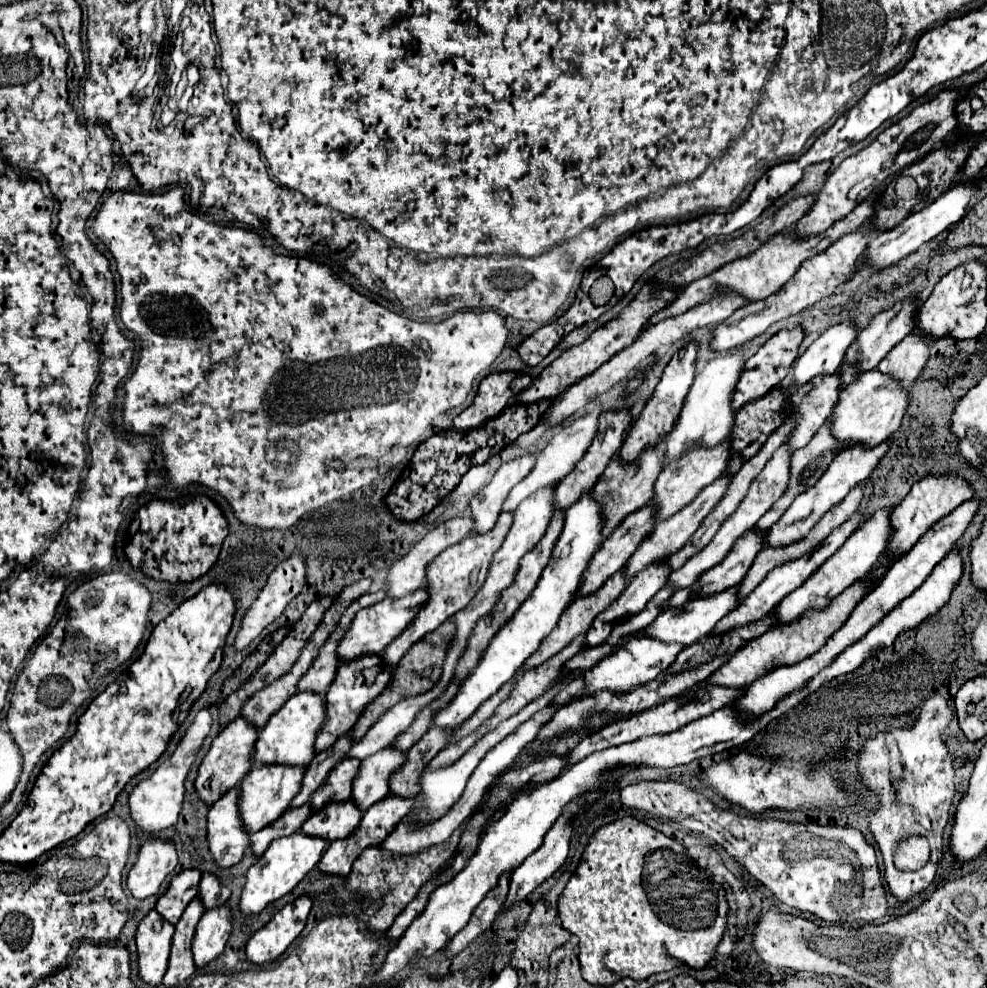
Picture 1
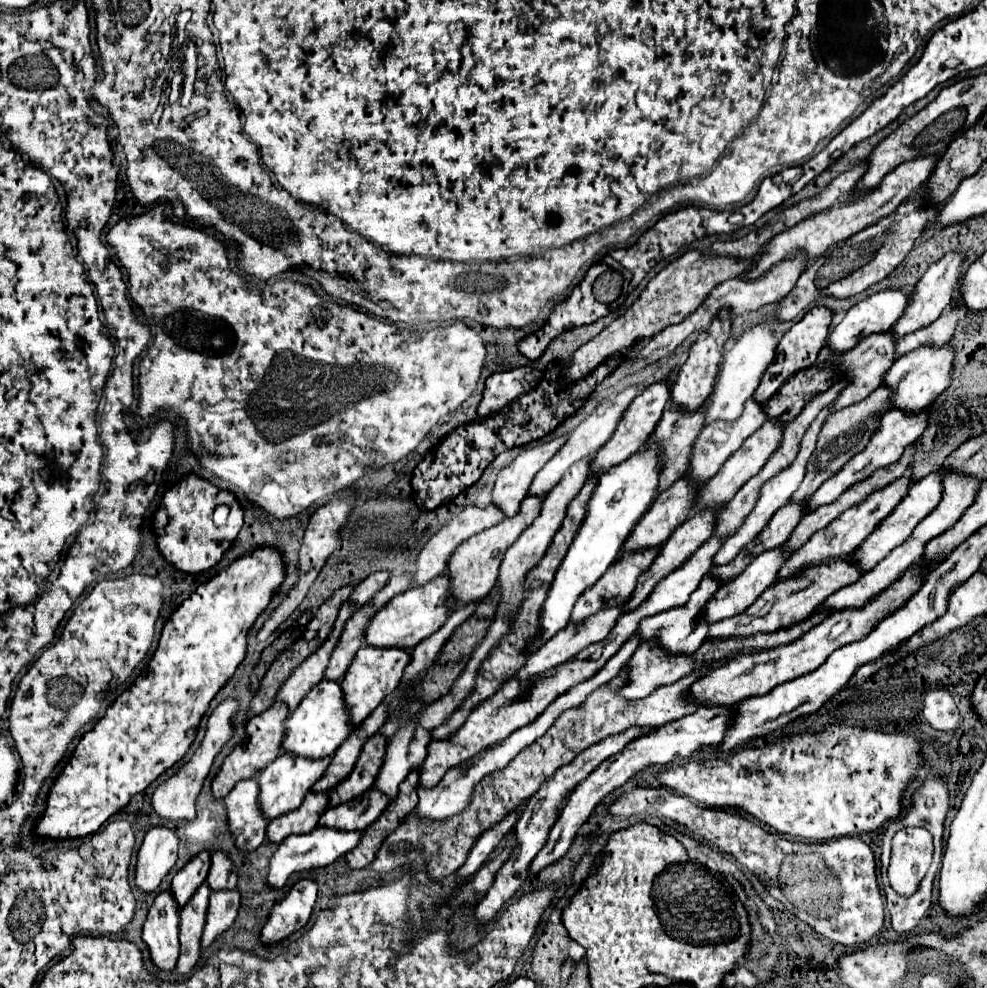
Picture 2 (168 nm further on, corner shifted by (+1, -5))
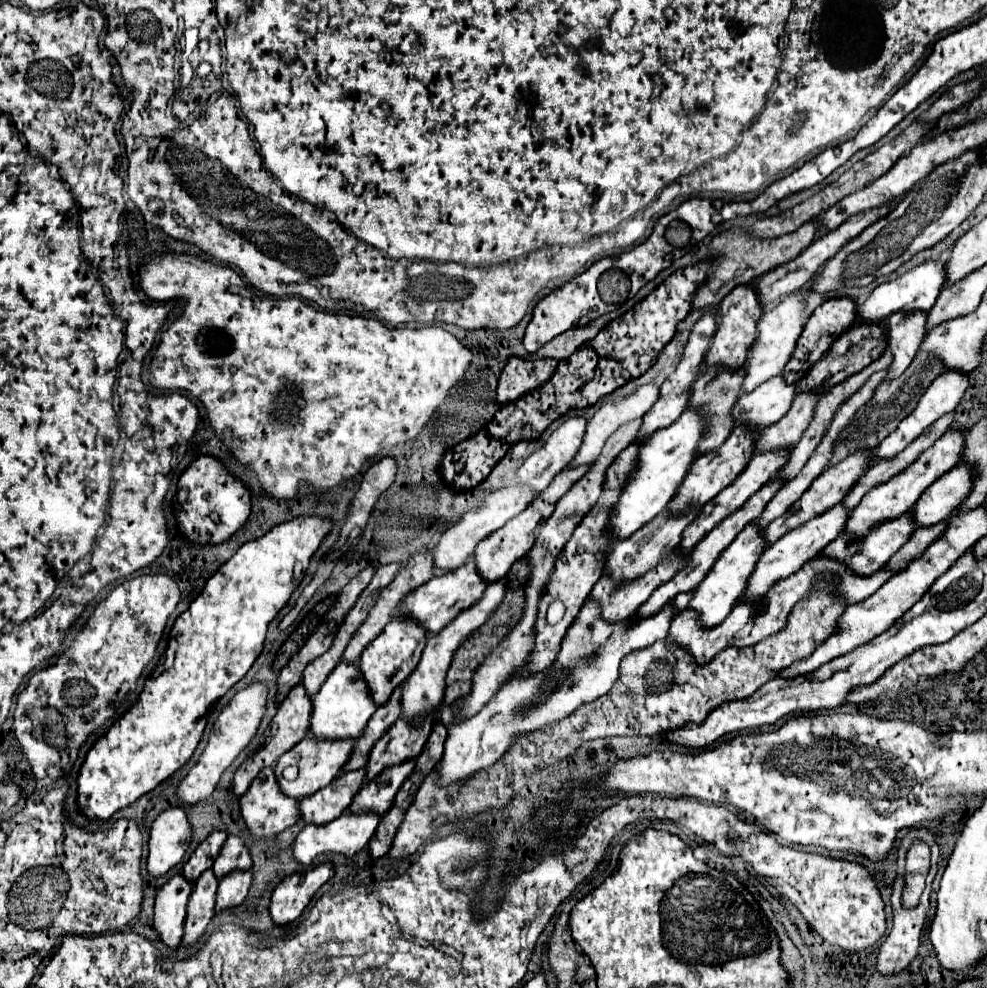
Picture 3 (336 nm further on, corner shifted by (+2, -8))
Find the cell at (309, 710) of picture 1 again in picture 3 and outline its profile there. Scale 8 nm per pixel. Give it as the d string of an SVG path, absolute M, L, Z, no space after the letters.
M340 661L336 669L328 675L322 689L312 697L312 717L310 717L308 733L316 739L328 739L328 741L352 739L354 741L360 737L360 733L364 731L374 711L376 711L376 705L368 695L368 687L358 671L358 665Z

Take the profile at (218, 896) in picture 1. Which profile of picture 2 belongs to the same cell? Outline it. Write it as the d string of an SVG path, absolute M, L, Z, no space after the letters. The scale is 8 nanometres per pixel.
M223 850L211 854L211 870L207 882L211 890L231 890L237 886L237 868Z

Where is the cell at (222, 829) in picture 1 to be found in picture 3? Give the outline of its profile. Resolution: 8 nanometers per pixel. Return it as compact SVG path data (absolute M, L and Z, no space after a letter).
M272 767L260 771L238 801L246 827L254 837L272 837L296 823L298 801L280 793Z

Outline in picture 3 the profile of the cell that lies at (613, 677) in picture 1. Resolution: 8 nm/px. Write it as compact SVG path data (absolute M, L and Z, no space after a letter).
M750 523L744 527L744 531L726 547L726 551L718 557L714 567L708 571L704 581L688 593L680 593L672 599L674 613L682 613L684 609L692 609L704 629L712 629L724 621L724 617L732 611L732 605L736 603L736 595L740 595L740 587L744 587L744 581L752 573L752 567L756 565L756 559L760 557L760 551L766 549L764 537L760 531L756 531L756 525Z

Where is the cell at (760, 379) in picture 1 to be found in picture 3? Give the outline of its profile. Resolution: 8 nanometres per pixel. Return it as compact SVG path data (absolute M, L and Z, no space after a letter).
M842 297L842 299L828 299L824 301L820 307L814 309L814 313L810 315L808 323L804 325L804 331L796 343L796 349L790 357L790 361L786 363L784 371L782 371L782 377L786 379L786 383L794 385L798 379L800 379L800 373L804 375L818 359L824 357L824 353L830 349L830 345L834 343L834 339L838 339L846 329L850 329L850 325L856 321L856 305L854 301Z

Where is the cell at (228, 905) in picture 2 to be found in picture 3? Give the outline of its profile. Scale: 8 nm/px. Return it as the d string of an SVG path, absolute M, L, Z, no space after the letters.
M242 871L242 873L232 873L226 875L220 883L218 883L218 891L216 891L216 913L236 907L238 903L244 901L248 887L252 881L252 873L250 871Z

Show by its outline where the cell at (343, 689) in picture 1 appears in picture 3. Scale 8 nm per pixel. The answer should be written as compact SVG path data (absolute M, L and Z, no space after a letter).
M404 617L390 621L384 627L384 631L374 641L368 643L368 647L362 651L358 665L360 665L360 673L362 673L364 681L368 683L370 697L376 705L386 703L390 699L392 691L414 671L414 667L420 661L424 643L426 643L426 631L412 619L404 619Z

